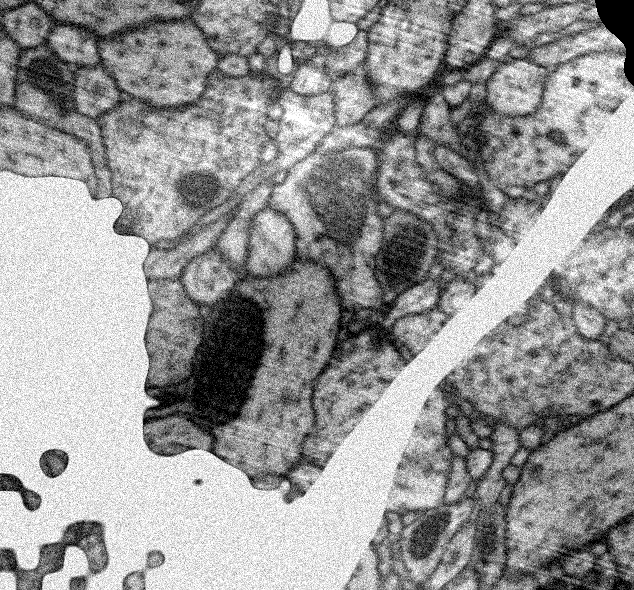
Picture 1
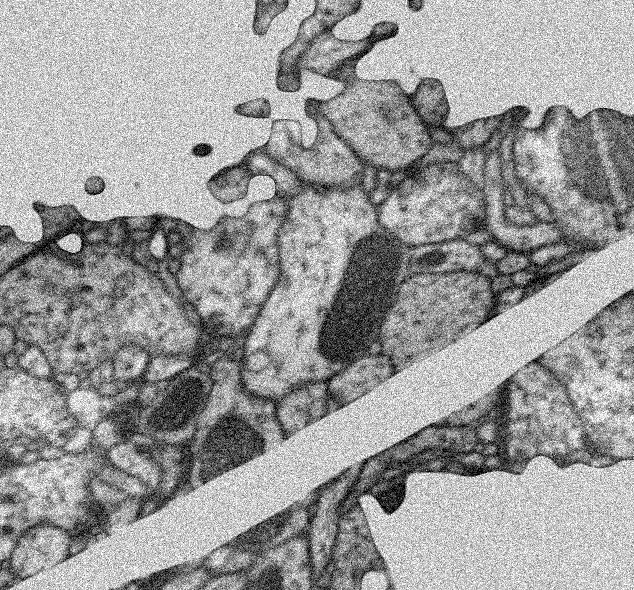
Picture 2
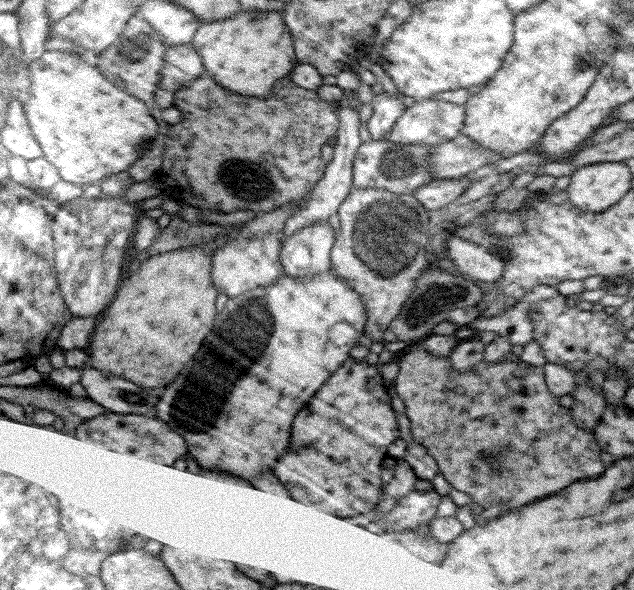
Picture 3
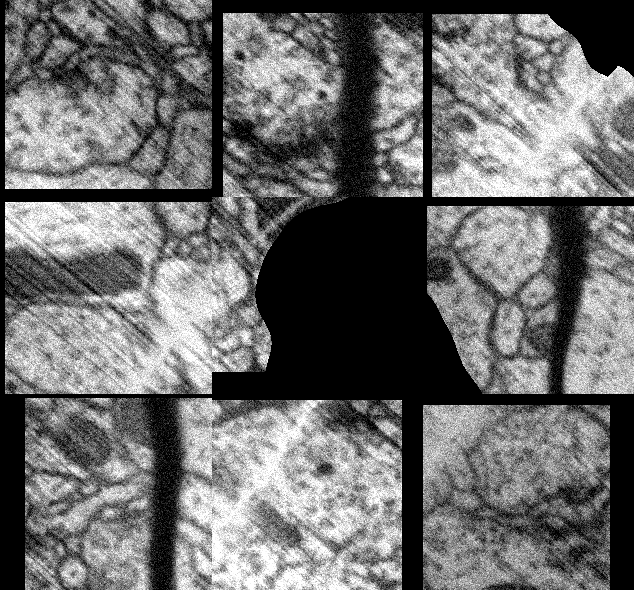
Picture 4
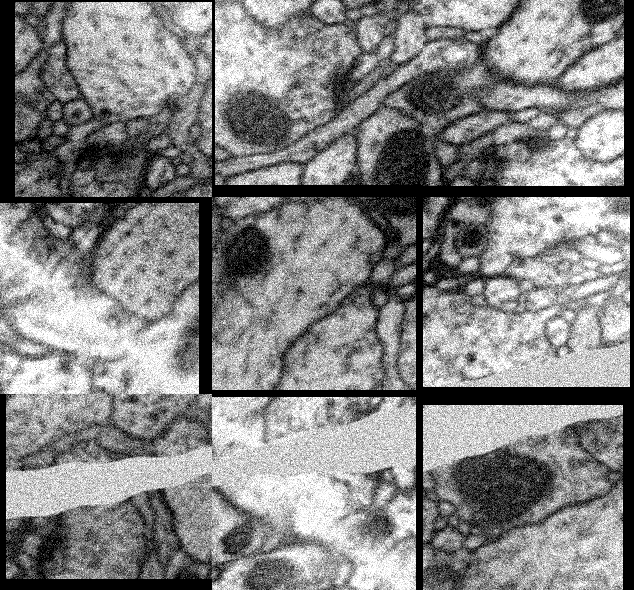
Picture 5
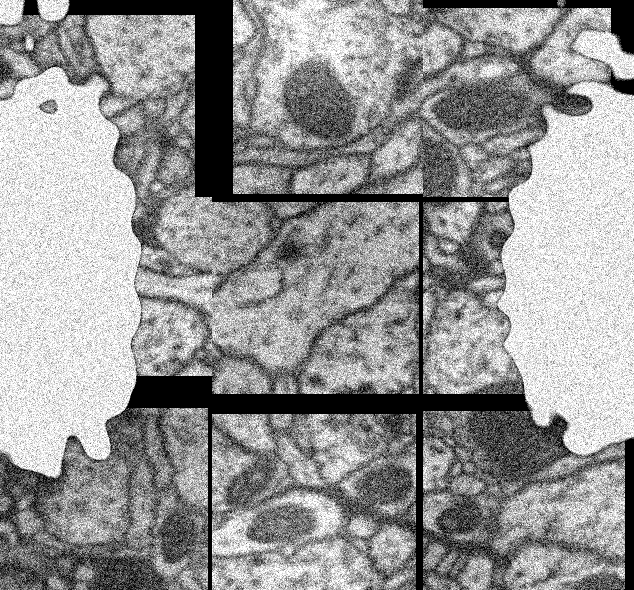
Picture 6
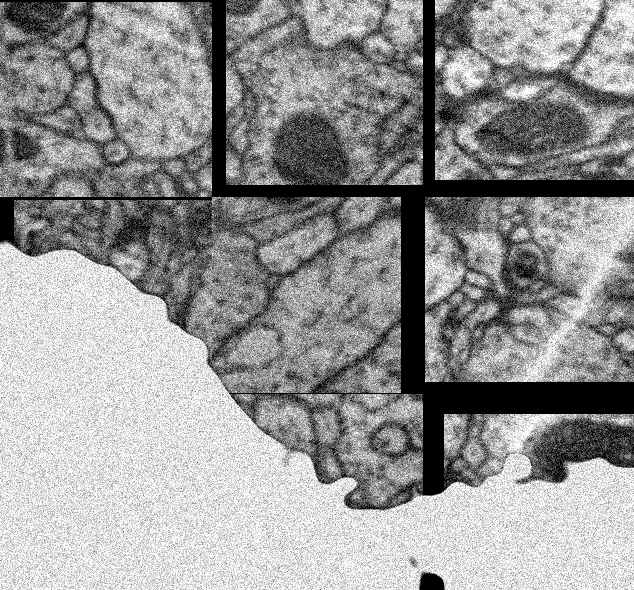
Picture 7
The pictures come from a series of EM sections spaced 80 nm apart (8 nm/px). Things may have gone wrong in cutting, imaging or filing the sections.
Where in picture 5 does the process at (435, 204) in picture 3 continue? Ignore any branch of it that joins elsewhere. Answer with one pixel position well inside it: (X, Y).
(468, 130)

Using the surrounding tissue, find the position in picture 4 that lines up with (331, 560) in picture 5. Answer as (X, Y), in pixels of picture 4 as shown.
(182, 67)

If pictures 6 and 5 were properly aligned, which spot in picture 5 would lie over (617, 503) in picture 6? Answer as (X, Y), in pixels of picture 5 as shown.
(598, 546)

